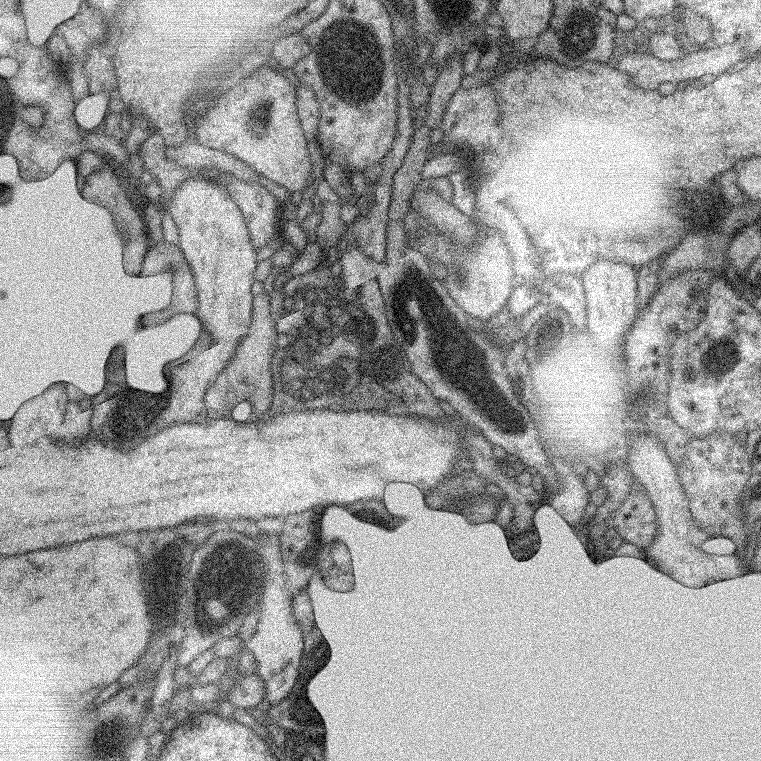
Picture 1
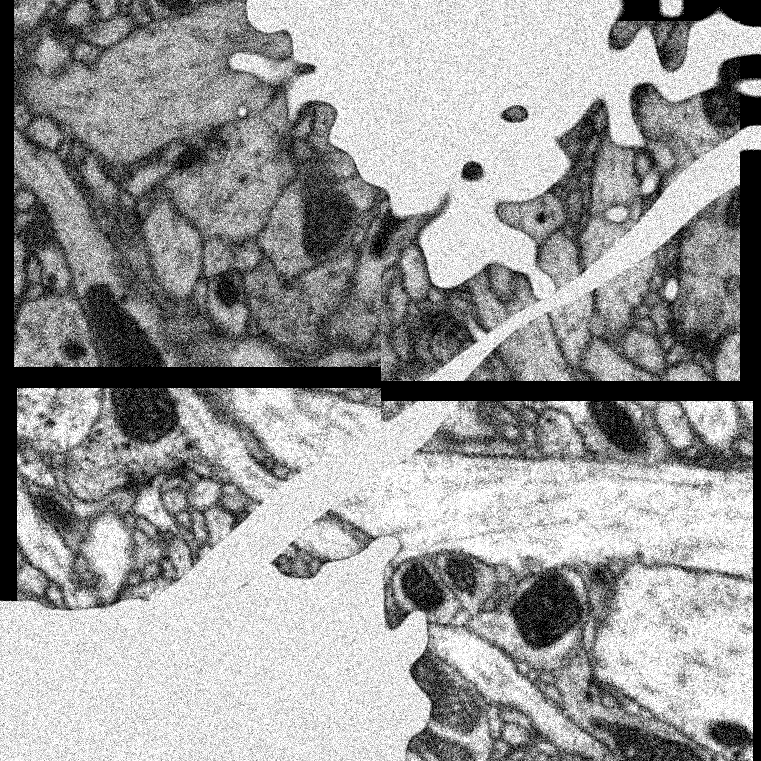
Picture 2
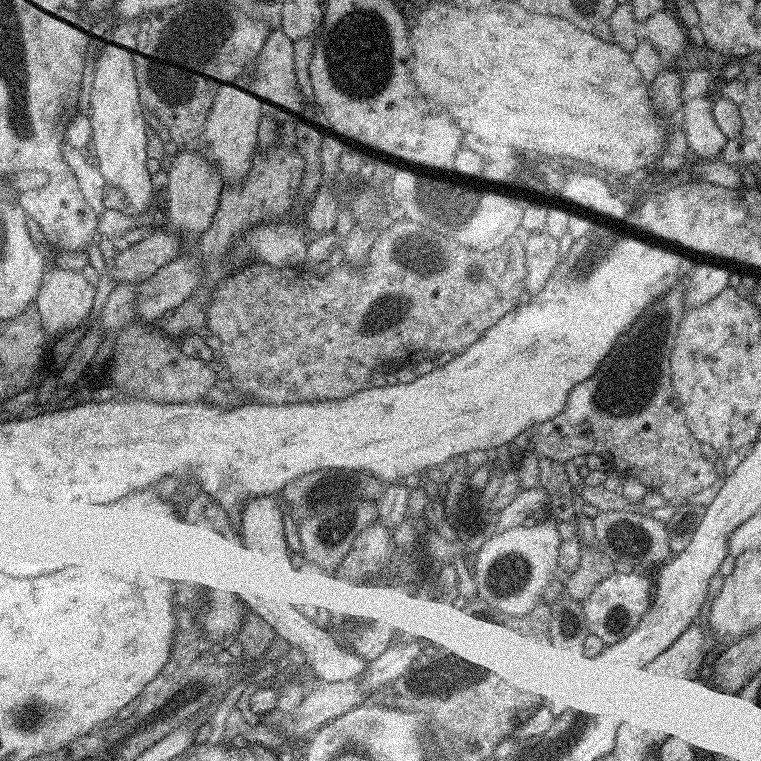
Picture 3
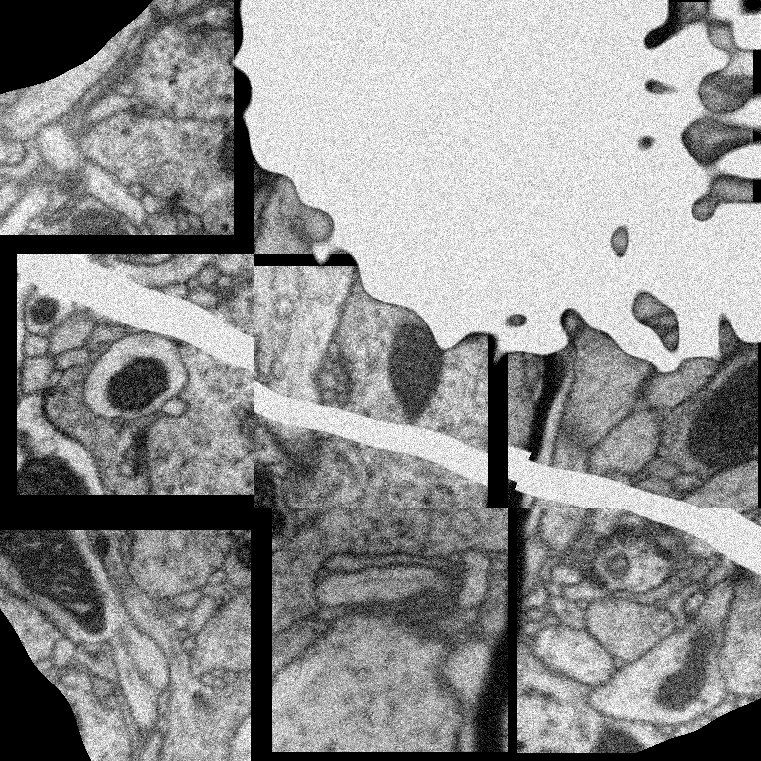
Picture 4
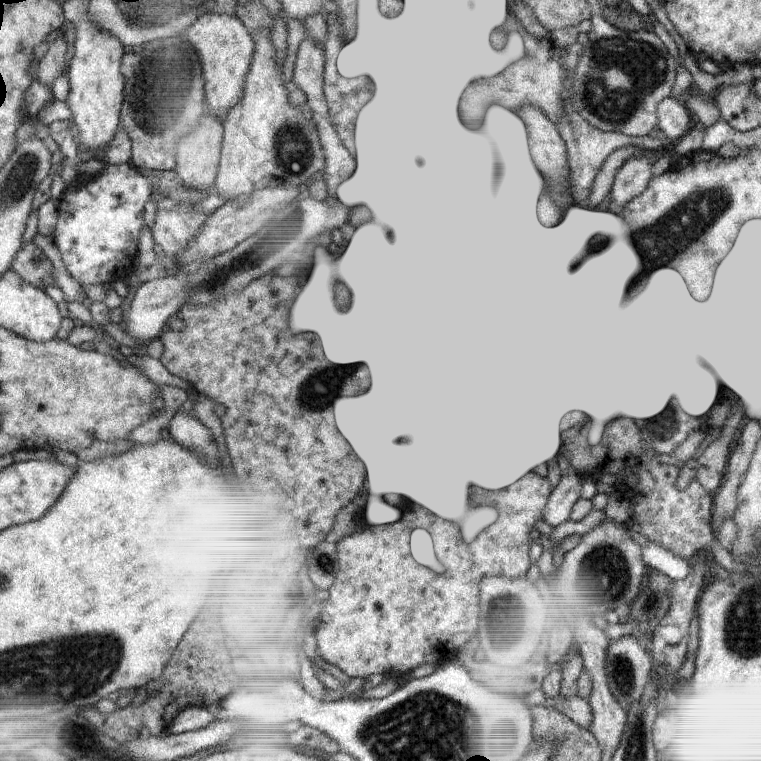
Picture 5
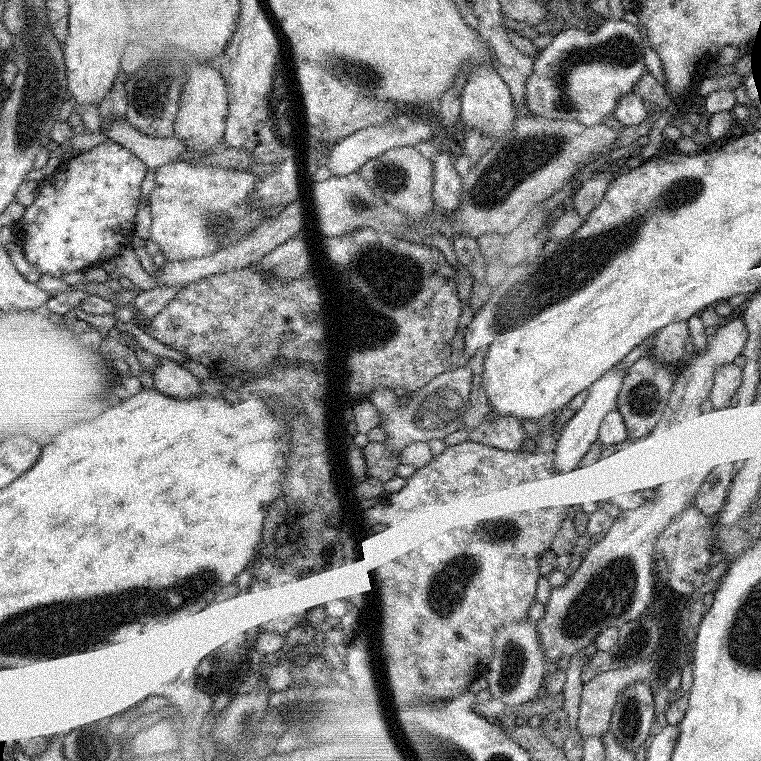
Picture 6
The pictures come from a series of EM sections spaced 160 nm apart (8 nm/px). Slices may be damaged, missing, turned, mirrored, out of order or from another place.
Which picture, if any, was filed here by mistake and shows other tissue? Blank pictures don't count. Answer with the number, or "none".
none

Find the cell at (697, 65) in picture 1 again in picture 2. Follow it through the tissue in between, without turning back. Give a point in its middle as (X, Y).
(102, 35)

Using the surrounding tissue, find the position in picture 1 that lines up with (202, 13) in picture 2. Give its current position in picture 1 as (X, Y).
(547, 47)

